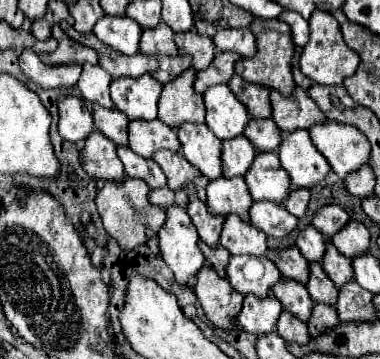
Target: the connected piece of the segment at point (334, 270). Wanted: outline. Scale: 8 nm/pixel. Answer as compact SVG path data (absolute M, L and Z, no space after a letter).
M326 241L326 251L324 251L324 259L322 259L322 269L326 271L326 275L334 281L336 287L342 287L348 279L352 279L352 261L344 255L340 255L340 251L336 251L336 247L332 245L332 241Z

